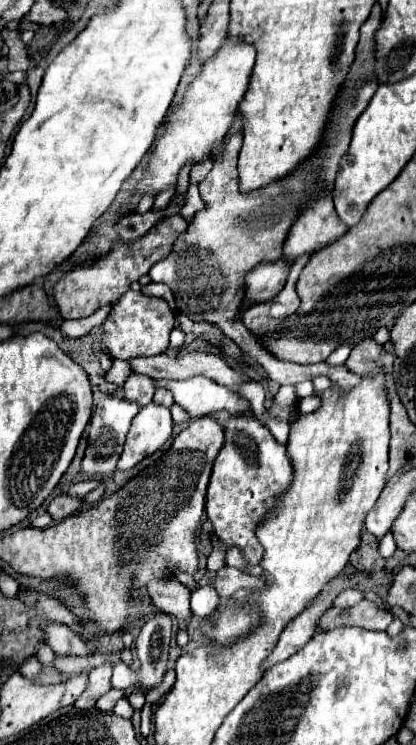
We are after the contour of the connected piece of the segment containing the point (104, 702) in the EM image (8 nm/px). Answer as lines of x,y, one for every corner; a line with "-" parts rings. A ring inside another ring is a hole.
110,690
110,692
106,692
106,694
96,702
96,708
98,708
98,710
104,710
104,712
112,712
114,704
116,704
120,698
124,698
124,692
122,692
122,690

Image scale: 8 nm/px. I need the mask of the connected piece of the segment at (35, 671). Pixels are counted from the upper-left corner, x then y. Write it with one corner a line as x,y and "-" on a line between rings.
28,658
26,664
22,664
22,668
20,668
20,674
24,674
30,680
34,680
40,672
42,672
42,664
36,658

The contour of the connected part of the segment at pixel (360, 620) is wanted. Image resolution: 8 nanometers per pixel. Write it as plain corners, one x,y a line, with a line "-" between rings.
360,600
358,604
350,608
332,608
322,616
318,622
318,630
332,630
336,626
360,626
366,630
386,630
388,624
394,620
394,614
390,610
380,610
370,600

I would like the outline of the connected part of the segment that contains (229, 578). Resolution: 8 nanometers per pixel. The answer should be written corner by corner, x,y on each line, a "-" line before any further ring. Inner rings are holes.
224,566
220,572
214,576
214,588
220,594
220,598
230,598
234,590
240,589
264,589
265,581
261,577
253,576
238,570

